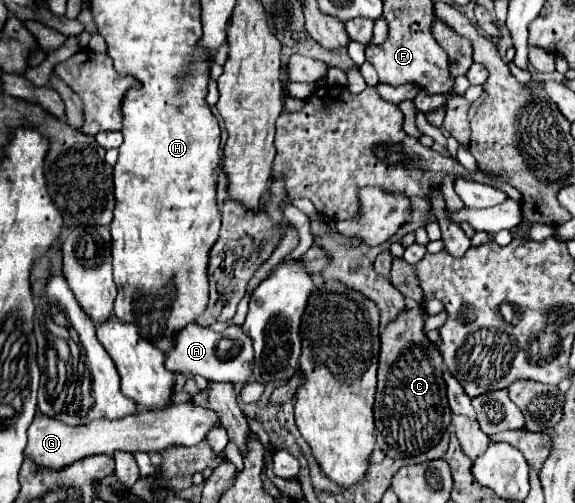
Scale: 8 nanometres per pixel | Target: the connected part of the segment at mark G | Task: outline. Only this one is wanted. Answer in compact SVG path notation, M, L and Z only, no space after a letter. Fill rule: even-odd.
M181 403L181 405L171 405L169 409L161 409L161 413L151 413L151 411L139 411L133 415L127 415L123 419L97 419L91 421L87 425L79 425L79 427L71 427L65 425L53 417L39 417L31 423L29 427L29 443L25 447L25 459L33 461L35 465L43 467L43 469L51 469L51 471L59 471L65 469L67 465L85 459L89 455L97 455L97 453L115 453L115 451L159 451L163 453L169 447L189 447L189 445L197 445L201 443L207 433L219 425L219 413L215 413L213 409L201 405L201 403Z

